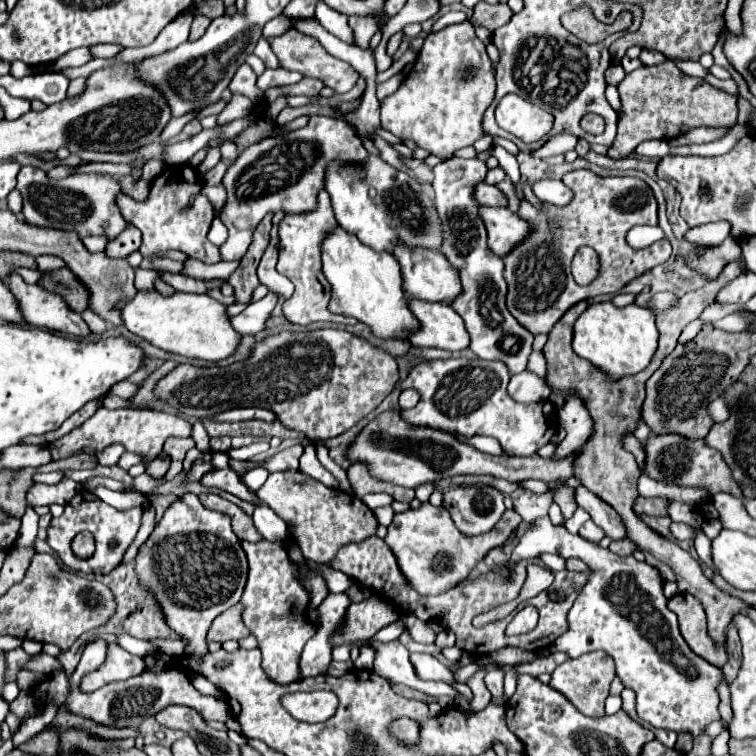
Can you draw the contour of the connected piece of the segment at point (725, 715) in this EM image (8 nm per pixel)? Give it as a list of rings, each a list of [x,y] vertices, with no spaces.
[[[720,686],[718,692],[720,692],[720,716],[724,722],[730,722],[734,718],[730,708],[730,690],[726,686]]]

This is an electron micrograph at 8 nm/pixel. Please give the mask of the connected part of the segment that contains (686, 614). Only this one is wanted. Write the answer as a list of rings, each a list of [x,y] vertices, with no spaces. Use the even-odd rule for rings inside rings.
[[[680,592],[668,600],[668,608],[678,616],[680,632],[682,632],[684,640],[688,642],[688,646],[698,656],[708,660],[710,664],[722,668],[728,660],[726,640],[718,646],[710,638],[710,634],[706,630],[706,612],[704,612],[702,604],[692,594]]]

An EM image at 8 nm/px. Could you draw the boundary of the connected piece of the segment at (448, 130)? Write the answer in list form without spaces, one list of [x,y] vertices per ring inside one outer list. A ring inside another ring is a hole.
[[[468,22],[450,24],[426,36],[412,72],[400,90],[382,102],[382,128],[446,160],[452,152],[474,144],[484,134],[482,114],[494,100],[494,90],[486,46],[478,40],[474,26],[468,26]]]

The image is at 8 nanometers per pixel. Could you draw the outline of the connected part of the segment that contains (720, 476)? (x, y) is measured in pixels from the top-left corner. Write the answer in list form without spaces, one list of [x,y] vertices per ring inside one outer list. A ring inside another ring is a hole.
[[[650,434],[644,442],[646,462],[644,462],[644,474],[648,474],[654,480],[676,484],[676,486],[688,486],[688,488],[704,488],[708,496],[716,496],[718,492],[726,492],[738,498],[744,498],[742,490],[730,476],[730,468],[724,464],[722,454],[714,452],[702,438],[690,440],[682,434]]]

